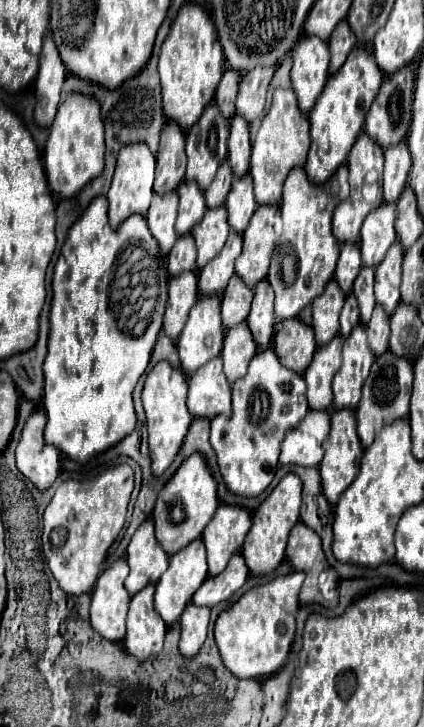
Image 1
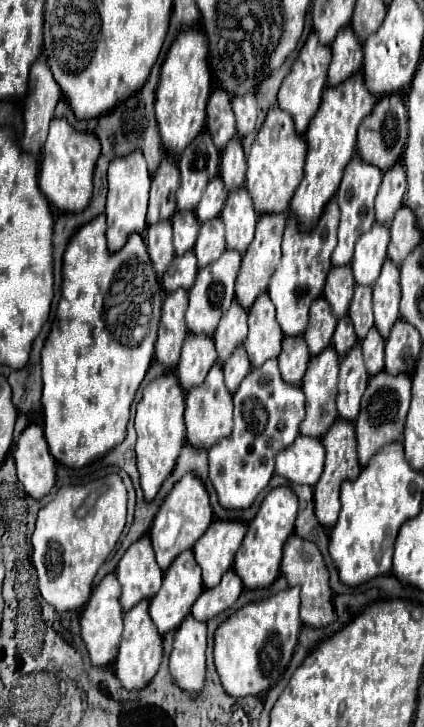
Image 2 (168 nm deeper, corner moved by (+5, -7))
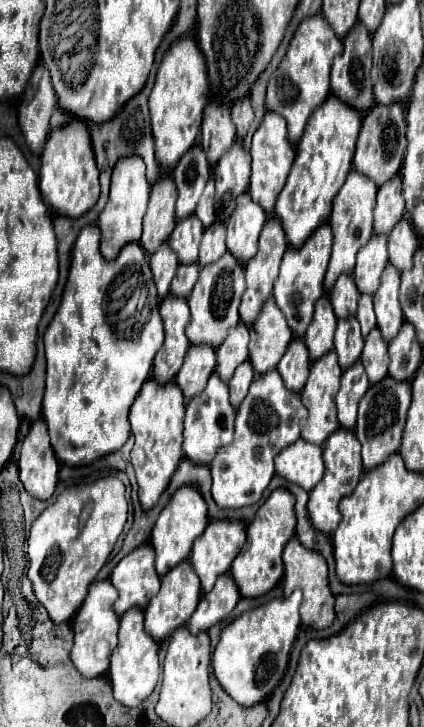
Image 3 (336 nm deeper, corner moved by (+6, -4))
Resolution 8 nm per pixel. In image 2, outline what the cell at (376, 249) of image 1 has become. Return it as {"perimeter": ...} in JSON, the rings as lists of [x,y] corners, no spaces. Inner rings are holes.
{"perimeter":[[[374,224],[370,232],[362,234],[356,244],[356,252],[352,258],[352,272],[356,284],[372,286],[380,274],[380,268],[386,260],[386,248],[390,242],[390,228],[382,224]]]}

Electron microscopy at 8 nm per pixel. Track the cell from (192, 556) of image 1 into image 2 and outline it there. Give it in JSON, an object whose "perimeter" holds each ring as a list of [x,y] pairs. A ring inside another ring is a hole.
{"perimeter":[[[182,552],[182,556],[178,556],[174,560],[174,564],[168,568],[168,572],[164,572],[164,584],[160,588],[160,592],[154,596],[154,600],[150,600],[150,618],[156,626],[156,630],[160,634],[166,634],[174,628],[178,628],[178,624],[190,614],[192,604],[196,602],[196,598],[202,594],[204,586],[202,586],[202,578],[200,578],[200,566],[194,560],[194,554]]]}

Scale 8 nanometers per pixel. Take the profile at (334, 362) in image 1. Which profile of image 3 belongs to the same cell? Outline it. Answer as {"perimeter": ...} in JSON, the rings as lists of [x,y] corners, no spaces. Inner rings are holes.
{"perimeter":[[[333,351],[325,353],[323,357],[319,357],[317,361],[311,363],[311,371],[309,371],[309,379],[307,385],[303,387],[301,393],[301,401],[305,405],[305,409],[309,411],[309,417],[305,421],[305,425],[301,427],[301,437],[309,443],[315,445],[323,445],[325,439],[339,429],[339,421],[337,421],[337,407],[335,407],[335,395],[339,389],[339,379],[341,379],[341,367],[337,363],[337,355]]]}

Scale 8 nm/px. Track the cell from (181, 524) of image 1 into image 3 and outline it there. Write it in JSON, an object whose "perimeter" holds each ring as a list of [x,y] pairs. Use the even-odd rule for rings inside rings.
{"perimeter":[[[183,485],[181,489],[177,489],[173,493],[171,501],[167,503],[167,507],[159,513],[157,523],[153,527],[153,533],[151,533],[151,545],[157,553],[155,567],[157,567],[159,575],[165,575],[177,563],[181,563],[189,557],[193,541],[205,531],[207,523],[209,523],[207,521],[207,503],[203,501],[199,489],[193,485]]]}

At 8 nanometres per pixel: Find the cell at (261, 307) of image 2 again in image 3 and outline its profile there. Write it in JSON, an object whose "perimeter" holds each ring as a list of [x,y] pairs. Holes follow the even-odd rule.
{"perimeter":[[[269,299],[261,307],[257,321],[251,325],[251,341],[249,341],[249,361],[257,375],[273,369],[283,357],[293,333],[277,309],[275,301]]]}

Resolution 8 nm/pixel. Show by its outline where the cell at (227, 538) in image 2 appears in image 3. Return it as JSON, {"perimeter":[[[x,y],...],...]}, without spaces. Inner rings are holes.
{"perimeter":[[[211,521],[205,533],[193,543],[189,561],[201,579],[207,593],[213,589],[219,575],[231,569],[233,559],[245,545],[245,523],[241,521]]]}

